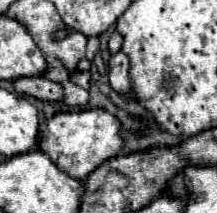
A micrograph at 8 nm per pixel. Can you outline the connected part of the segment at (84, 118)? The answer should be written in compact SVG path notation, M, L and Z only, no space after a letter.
M103 109L65 111L47 119L39 129L39 151L51 157L51 161L73 179L85 179L103 161L115 157L121 149L119 121Z

